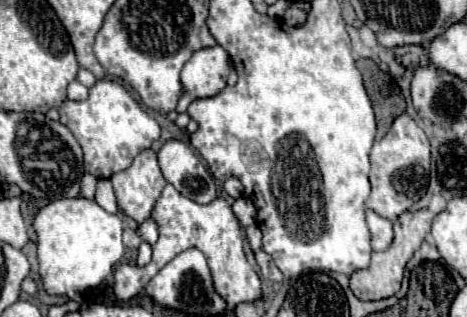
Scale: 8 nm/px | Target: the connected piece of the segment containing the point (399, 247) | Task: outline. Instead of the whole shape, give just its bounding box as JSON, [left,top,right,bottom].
[350,209,434,301]

